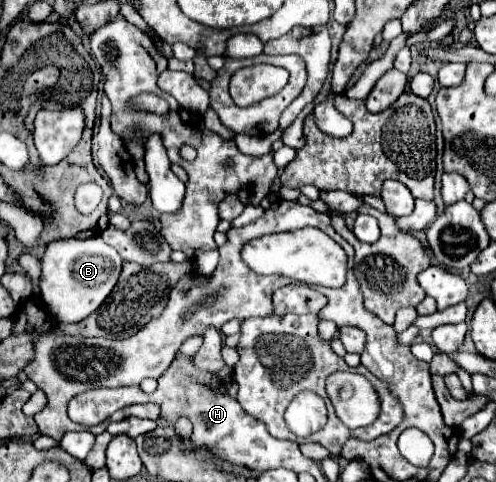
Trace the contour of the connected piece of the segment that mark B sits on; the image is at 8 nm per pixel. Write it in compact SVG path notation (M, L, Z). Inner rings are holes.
M100 237L58 239L46 247L40 263L42 303L60 323L74 323L90 315L114 289L118 275L122 271L122 259L118 251L106 245Z

